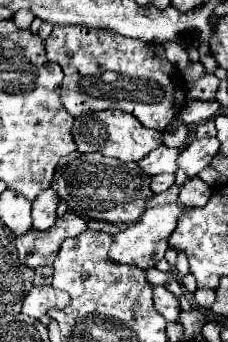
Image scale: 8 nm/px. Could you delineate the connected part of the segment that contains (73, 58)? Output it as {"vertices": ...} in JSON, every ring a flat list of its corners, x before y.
{"vertices":[[55,26,53,32,45,40,45,50,49,60,57,62,63,72,63,106,65,110,77,118,101,110,123,110,133,114,143,126,165,130,171,118,181,110,181,104,185,102,185,90,183,80,175,76,175,66,167,60,165,48,161,44,149,44,143,40,133,40,125,36,117,36,117,32,101,32,99,28,81,28,81,26]]}

